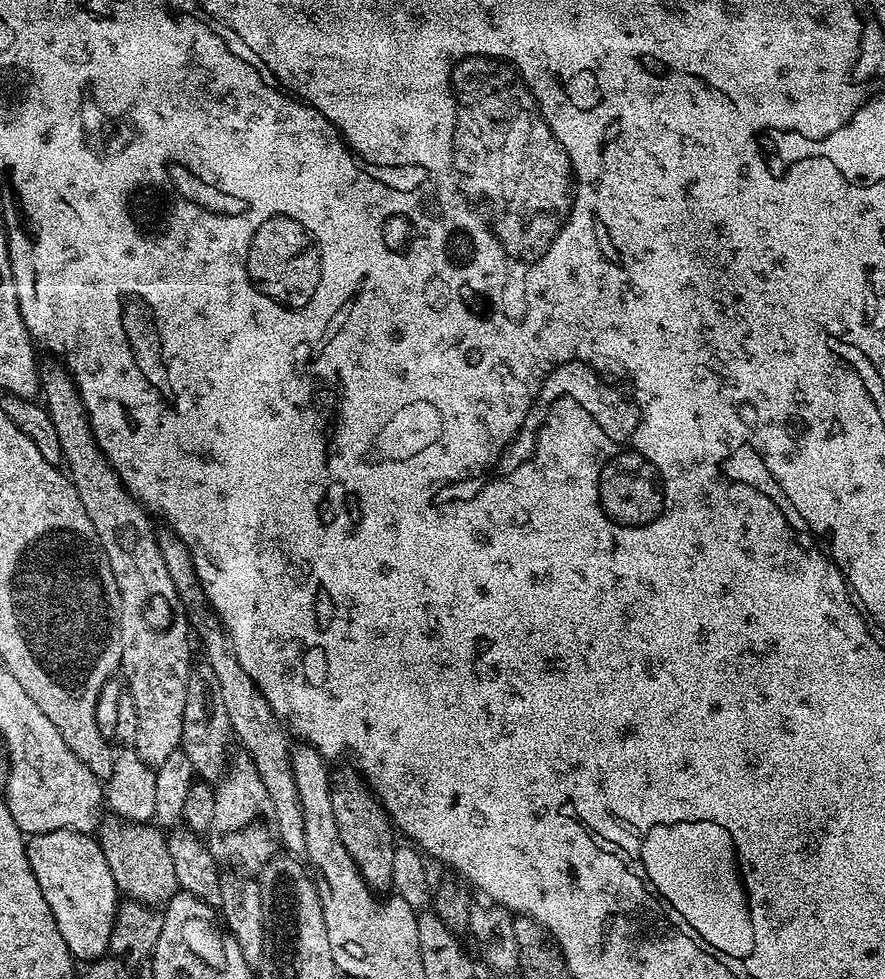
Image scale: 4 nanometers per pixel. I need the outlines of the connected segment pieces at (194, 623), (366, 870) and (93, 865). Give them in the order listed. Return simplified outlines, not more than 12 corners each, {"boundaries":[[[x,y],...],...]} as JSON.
{"boundaries":[[[158,539],[180,601],[200,631],[239,747],[274,802],[283,851],[303,853],[306,826],[289,737],[242,670],[190,550]],[[359,775],[333,787],[334,822],[364,880],[391,887],[398,849]],[[99,839],[27,841],[58,934],[77,961],[108,952],[118,891]]]}

